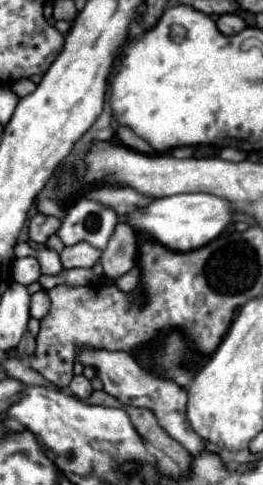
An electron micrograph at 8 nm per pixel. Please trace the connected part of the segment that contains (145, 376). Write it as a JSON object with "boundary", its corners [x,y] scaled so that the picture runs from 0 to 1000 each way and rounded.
{"boundary":[[[308,713],[293,722],[285,734],[293,751],[316,755],[346,755],[369,763],[384,788],[392,788],[392,804],[422,816],[437,816],[445,825],[460,825],[468,833],[498,833],[498,837],[536,837],[536,841],[567,841],[605,874],[635,887],[635,895],[650,903],[665,903],[673,911],[688,911],[726,940],[757,936],[772,928],[772,907],[726,887],[711,862],[703,862],[703,829],[711,829],[711,808],[703,800],[673,796],[650,784],[620,784],[620,779],[589,779],[574,767],[544,763],[513,738],[483,726],[422,726],[399,718],[354,718],[354,713]]]}

